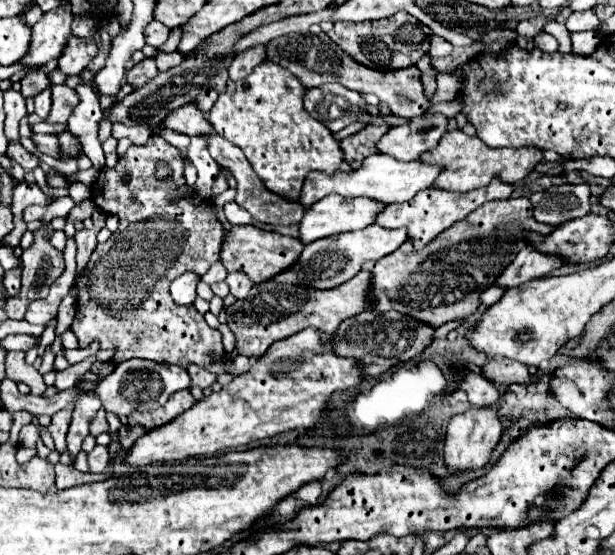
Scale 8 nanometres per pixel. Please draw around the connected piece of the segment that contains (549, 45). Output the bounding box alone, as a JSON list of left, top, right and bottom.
[534,32,558,53]

